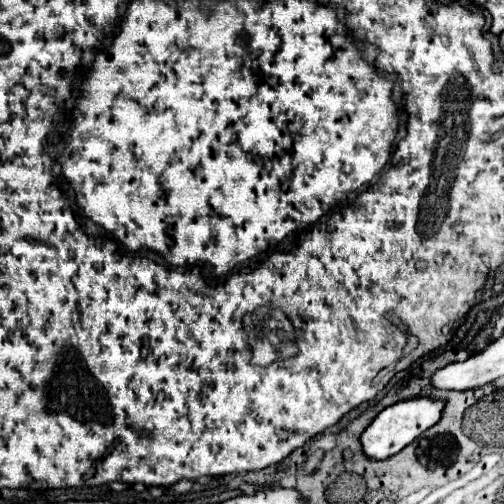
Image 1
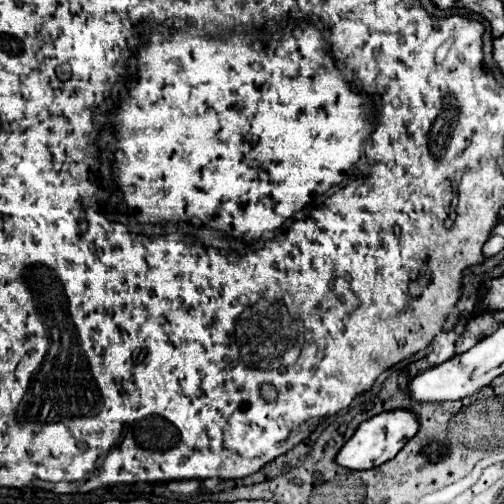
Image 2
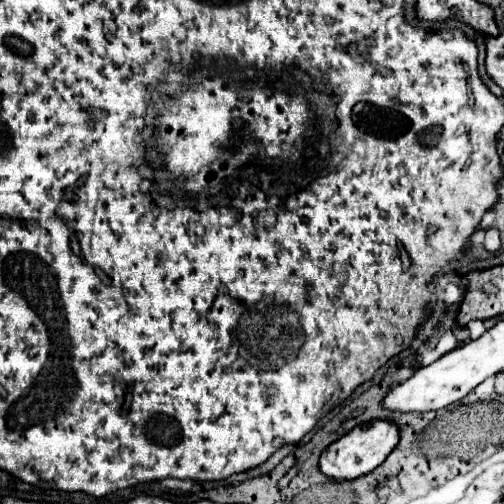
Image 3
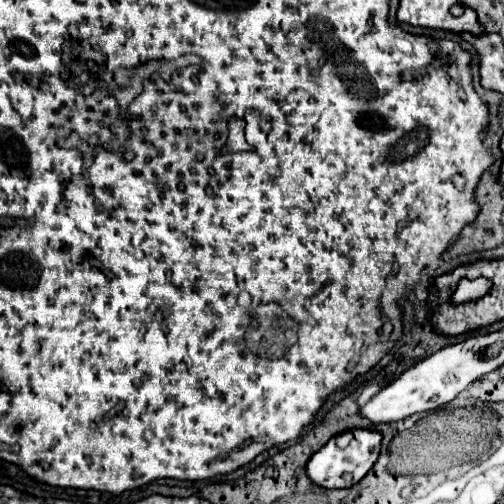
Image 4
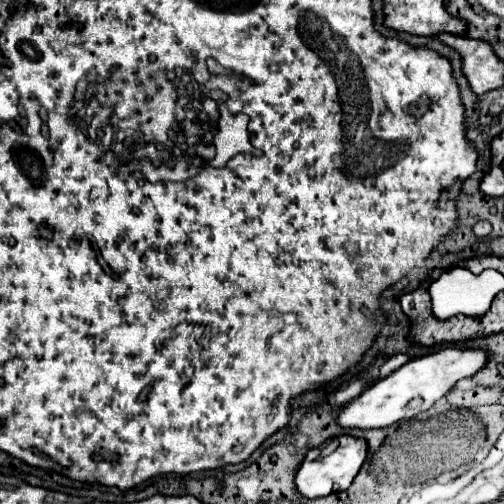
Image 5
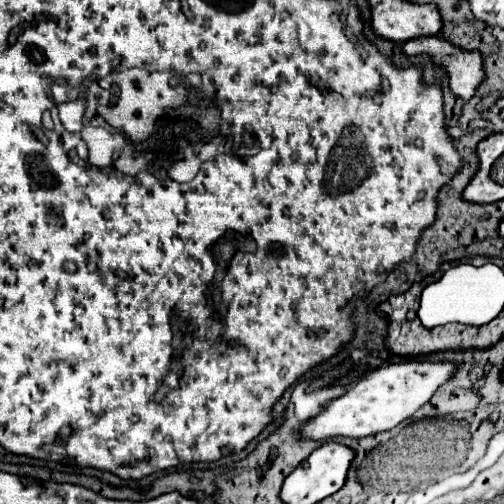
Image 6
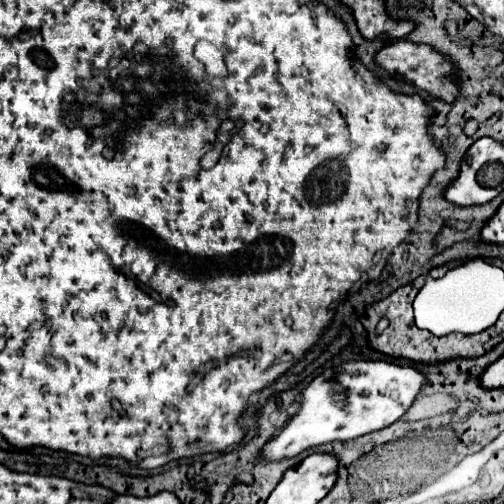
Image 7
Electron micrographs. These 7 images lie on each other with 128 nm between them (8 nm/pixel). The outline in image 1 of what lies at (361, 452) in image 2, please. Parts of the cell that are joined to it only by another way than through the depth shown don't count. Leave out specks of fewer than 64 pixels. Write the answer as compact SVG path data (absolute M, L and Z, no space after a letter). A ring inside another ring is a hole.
M412 398L412 400L402 400L396 402L388 408L384 408L374 422L362 432L360 442L362 442L362 452L364 456L372 460L386 460L394 454L398 454L402 448L406 448L414 438L418 438L424 430L434 426L440 420L440 412L444 408L444 402L430 400L430 398Z

